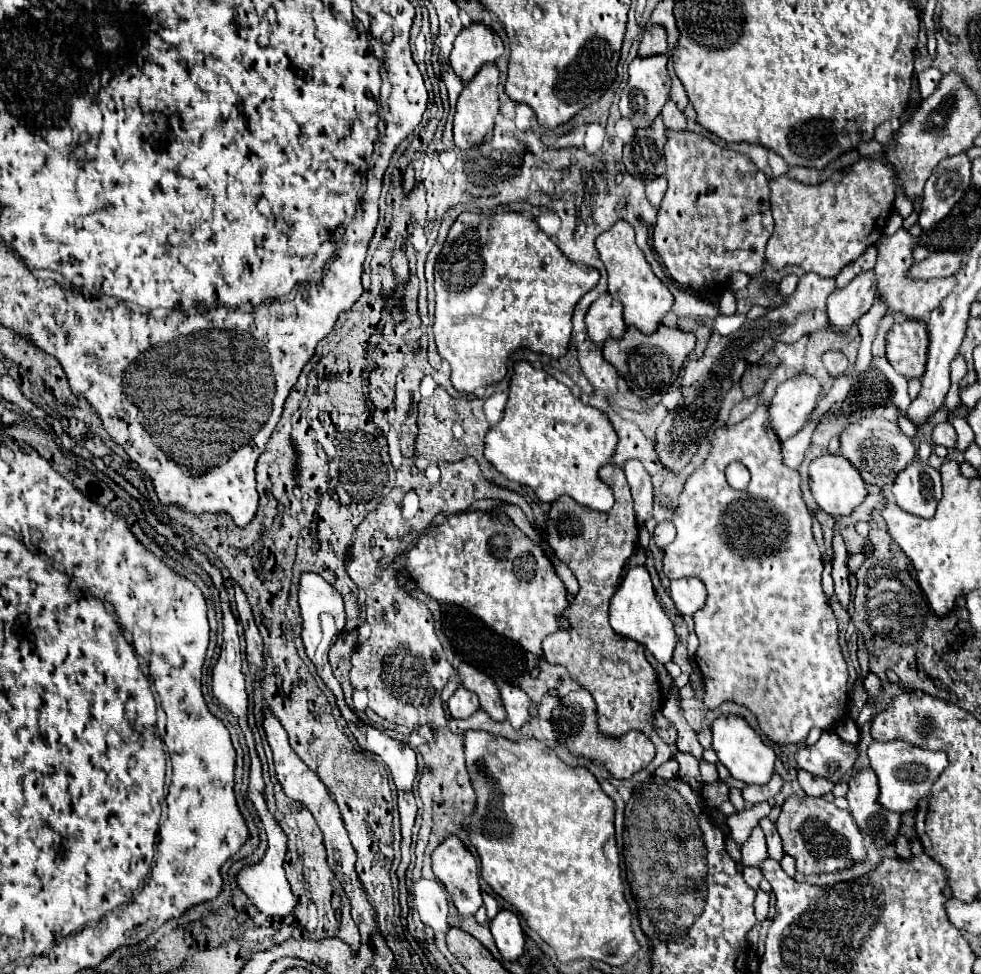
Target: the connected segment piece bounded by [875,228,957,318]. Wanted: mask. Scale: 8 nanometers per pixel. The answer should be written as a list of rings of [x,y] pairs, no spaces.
[[[899,228],[893,236],[889,236],[879,246],[875,276],[879,282],[879,296],[887,302],[889,312],[901,314],[907,318],[927,318],[937,308],[937,304],[941,304],[941,300],[953,292],[953,288],[957,286],[957,280],[955,276],[935,278],[935,280],[907,280],[905,272],[915,263],[912,256],[913,242],[915,240],[907,234],[905,228]]]

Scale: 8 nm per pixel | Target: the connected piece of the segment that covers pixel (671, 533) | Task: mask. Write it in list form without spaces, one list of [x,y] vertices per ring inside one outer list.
[[[665,520],[658,523],[653,532],[653,539],[657,547],[663,549],[670,544],[676,536],[676,530],[671,521]]]

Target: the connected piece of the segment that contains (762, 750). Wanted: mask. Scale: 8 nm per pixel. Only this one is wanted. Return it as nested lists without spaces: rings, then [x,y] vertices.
[[[723,714],[719,716],[713,726],[713,750],[717,752],[717,758],[735,780],[741,780],[745,784],[765,784],[771,780],[775,770],[775,752],[771,746],[763,742],[763,738],[749,726],[749,722],[735,714]]]

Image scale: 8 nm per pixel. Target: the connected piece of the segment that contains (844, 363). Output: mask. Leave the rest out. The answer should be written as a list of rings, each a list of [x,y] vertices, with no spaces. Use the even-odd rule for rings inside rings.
[[[827,352],[823,356],[823,364],[833,376],[839,376],[839,374],[843,374],[848,369],[849,361],[841,352]]]

